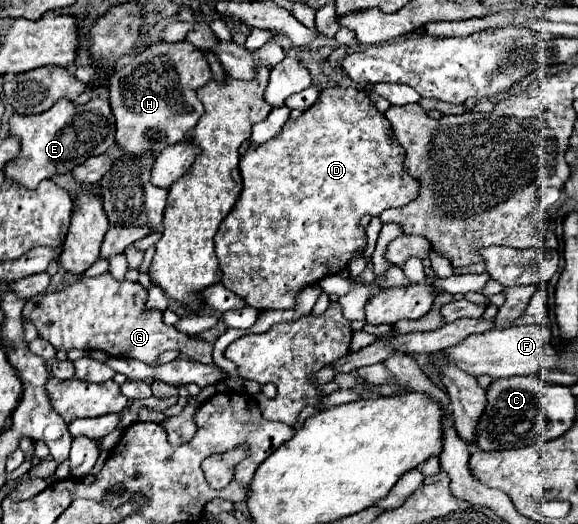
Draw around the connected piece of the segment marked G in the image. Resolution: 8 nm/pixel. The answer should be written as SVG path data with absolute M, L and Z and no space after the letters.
M110 274L96 278L82 278L80 282L68 286L62 292L40 294L24 304L22 320L32 322L38 336L48 340L56 350L104 350L112 356L126 356L154 366L158 356L166 350L180 350L192 360L214 364L212 348L214 344L202 340L190 340L186 334L178 332L174 326L162 322L162 312L146 306L148 292L138 282L114 282Z

